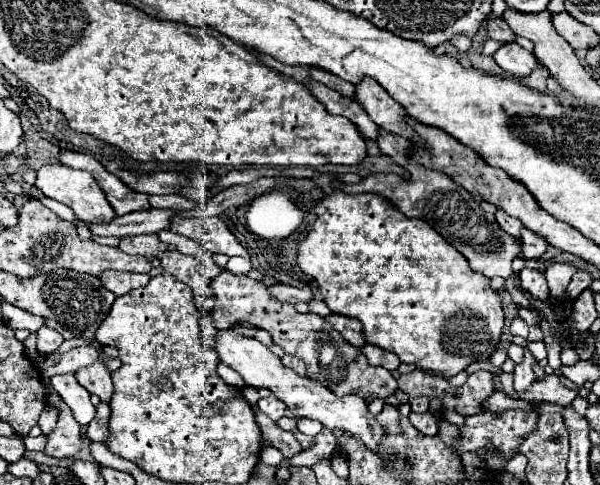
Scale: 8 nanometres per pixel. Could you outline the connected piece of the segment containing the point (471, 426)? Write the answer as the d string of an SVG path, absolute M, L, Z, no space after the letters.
M509 409L499 413L479 413L475 417L465 419L465 427L461 427L461 443L455 449L457 455L463 451L475 453L481 447L497 447L507 459L517 453L519 441L535 429L537 413Z

